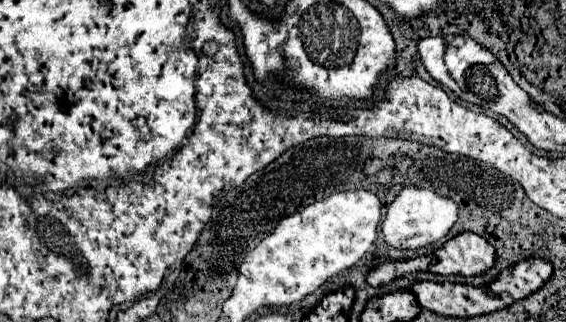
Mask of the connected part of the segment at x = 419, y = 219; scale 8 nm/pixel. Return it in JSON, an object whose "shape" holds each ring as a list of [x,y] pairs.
{"shape":[[[408,186],[388,206],[386,218],[382,222],[382,234],[384,234],[384,242],[390,248],[416,250],[416,248],[434,244],[436,240],[444,238],[450,232],[450,228],[454,226],[456,220],[458,220],[456,202],[452,202],[450,198],[444,198],[444,196],[440,196],[432,190],[422,190],[422,188]]]}

